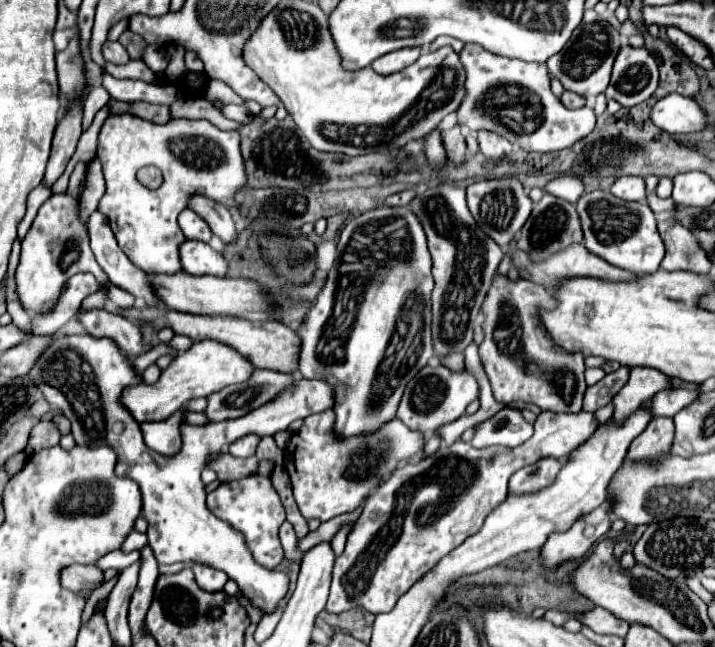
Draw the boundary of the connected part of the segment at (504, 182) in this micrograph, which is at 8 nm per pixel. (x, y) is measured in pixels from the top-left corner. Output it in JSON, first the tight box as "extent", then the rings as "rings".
{"extent":[468,177,532,247],"rings":[[[516,177],[482,179],[468,185],[468,207],[478,227],[482,227],[482,231],[490,235],[500,247],[506,247],[516,239],[516,233],[522,229],[522,225],[530,217],[532,199],[524,193],[524,187]]]}

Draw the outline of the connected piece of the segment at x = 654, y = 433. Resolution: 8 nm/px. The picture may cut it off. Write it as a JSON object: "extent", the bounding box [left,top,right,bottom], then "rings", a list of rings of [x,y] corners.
{"extent":[628,417,674,459],"rings":[[[656,417],[648,423],[646,431],[628,449],[628,459],[658,459],[670,453],[674,439],[674,421],[672,417]]]}

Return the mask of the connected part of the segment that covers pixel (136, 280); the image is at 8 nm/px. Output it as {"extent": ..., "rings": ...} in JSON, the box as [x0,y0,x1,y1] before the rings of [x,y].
{"extent":[88,211,160,305],"rings":[[[94,211],[88,219],[88,231],[90,231],[90,245],[98,265],[108,275],[108,279],[120,287],[130,291],[136,297],[144,297],[146,303],[160,305],[158,299],[154,299],[154,293],[150,291],[150,285],[146,283],[146,273],[138,267],[134,267],[126,255],[122,255],[122,249],[118,249],[118,243],[114,239],[114,233],[110,231],[110,225],[106,223],[106,217],[100,211]]]}

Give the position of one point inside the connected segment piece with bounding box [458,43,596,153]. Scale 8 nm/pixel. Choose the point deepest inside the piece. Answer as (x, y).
(512, 98)

